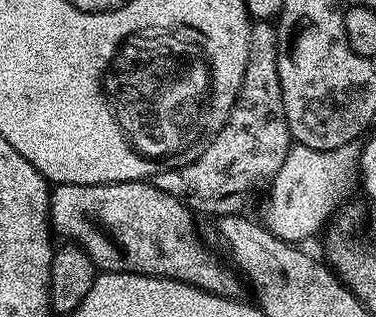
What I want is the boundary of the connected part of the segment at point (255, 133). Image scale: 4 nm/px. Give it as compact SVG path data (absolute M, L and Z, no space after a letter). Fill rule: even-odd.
M268 20L256 21L249 30L247 70L227 122L212 133L213 141L201 148L195 162L154 172L154 186L188 204L197 214L206 212L212 218L220 218L246 211L245 203L252 198L253 191L264 189L272 181L291 147L287 114L283 110L283 86L279 86L278 58L276 27Z

